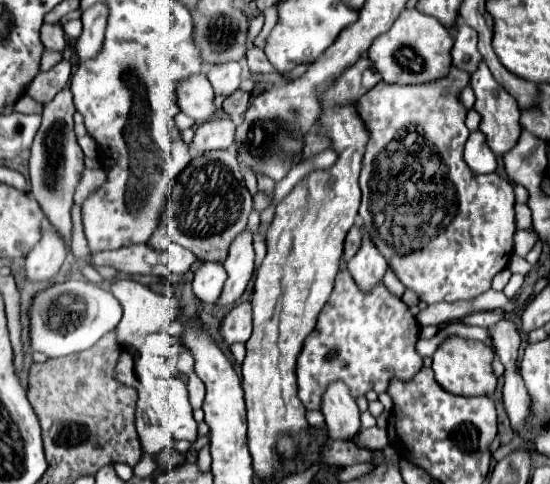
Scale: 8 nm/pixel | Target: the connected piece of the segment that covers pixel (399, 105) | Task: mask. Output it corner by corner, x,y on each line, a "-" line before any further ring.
451,67
449,77
439,83
397,87
381,81
357,103
359,117
369,133
361,169
363,201
359,217
363,221
363,229
369,233
373,245
385,257
389,269
399,277
399,281
407,289
415,291
427,305
441,301
473,301
481,293
489,291
493,277
507,267
509,249
513,249
513,185
497,173
475,175
463,161
463,145
469,137
469,129
465,127
467,109
455,95
467,83
469,75

